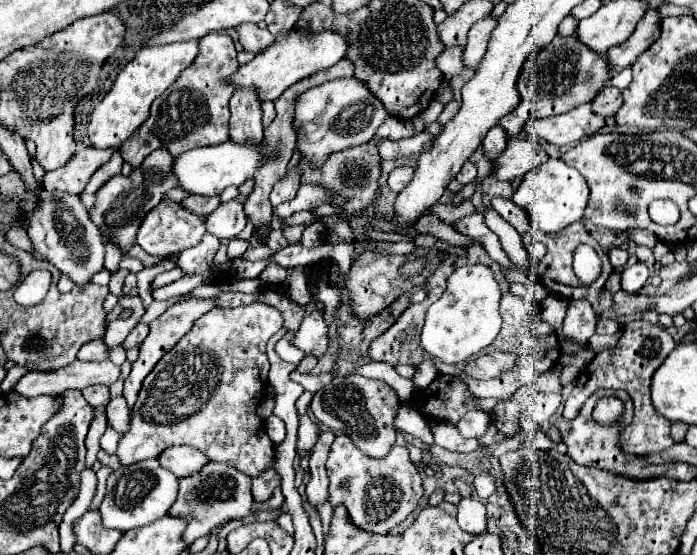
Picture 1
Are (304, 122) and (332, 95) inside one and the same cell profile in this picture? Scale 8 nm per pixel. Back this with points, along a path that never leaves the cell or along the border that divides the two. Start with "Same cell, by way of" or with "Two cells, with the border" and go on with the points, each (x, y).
Same cell, by way of (327, 89)

